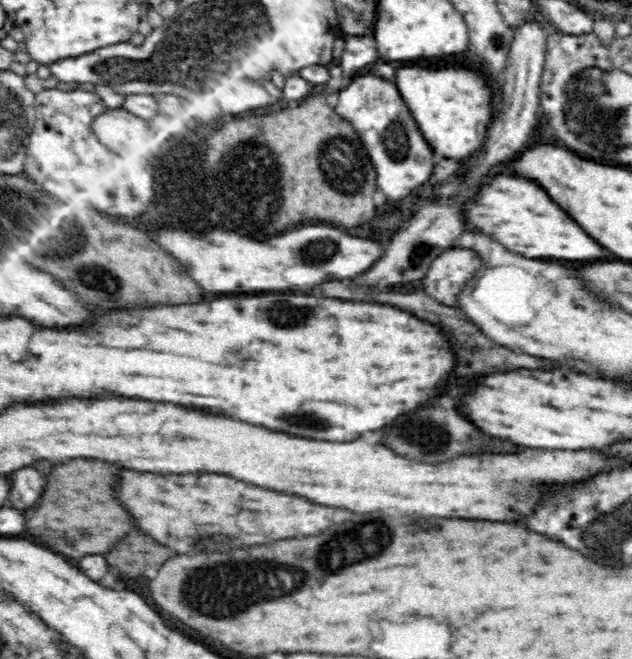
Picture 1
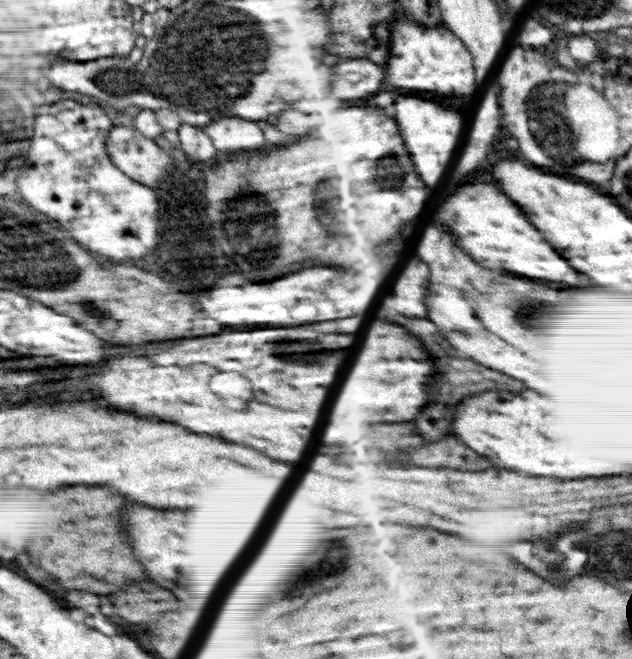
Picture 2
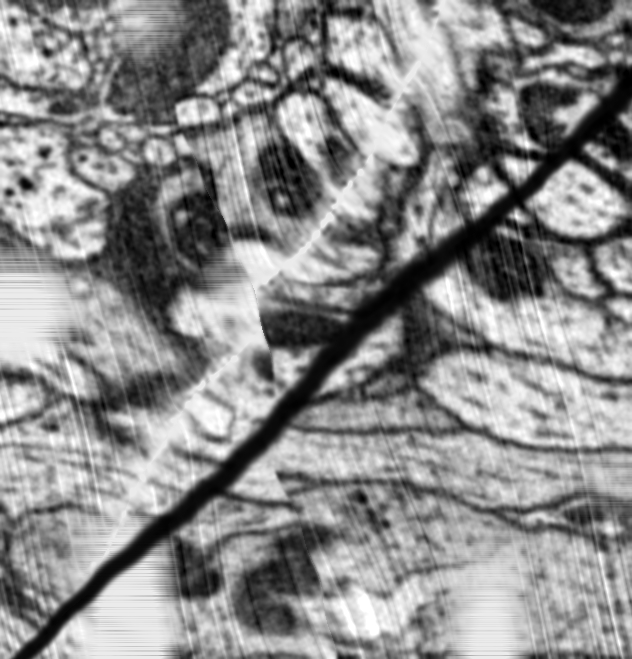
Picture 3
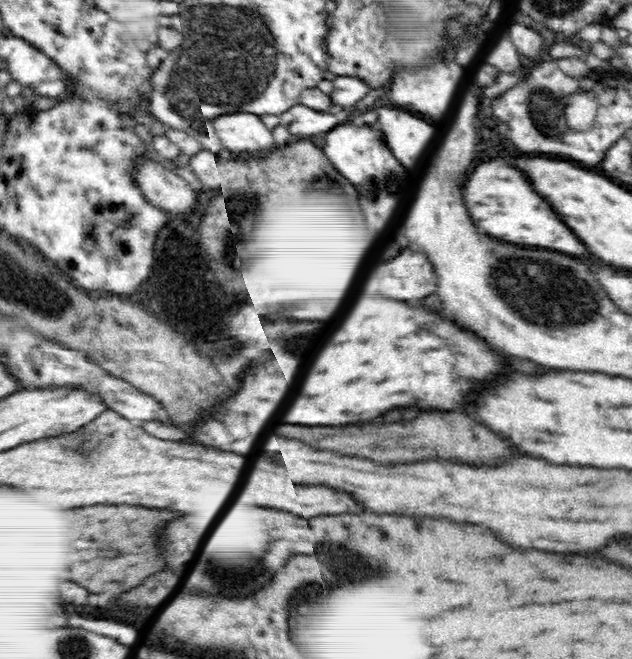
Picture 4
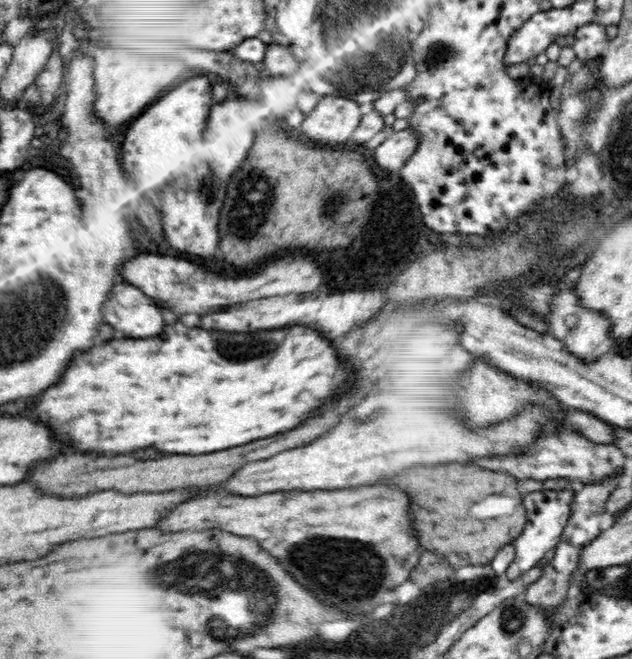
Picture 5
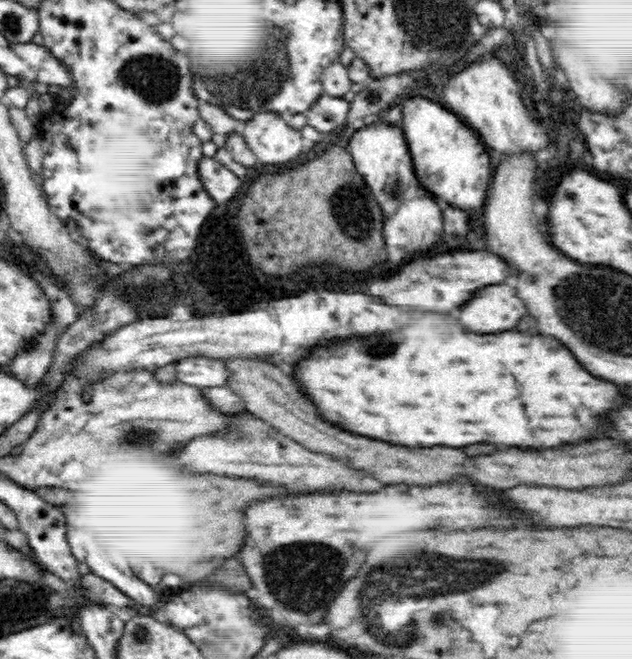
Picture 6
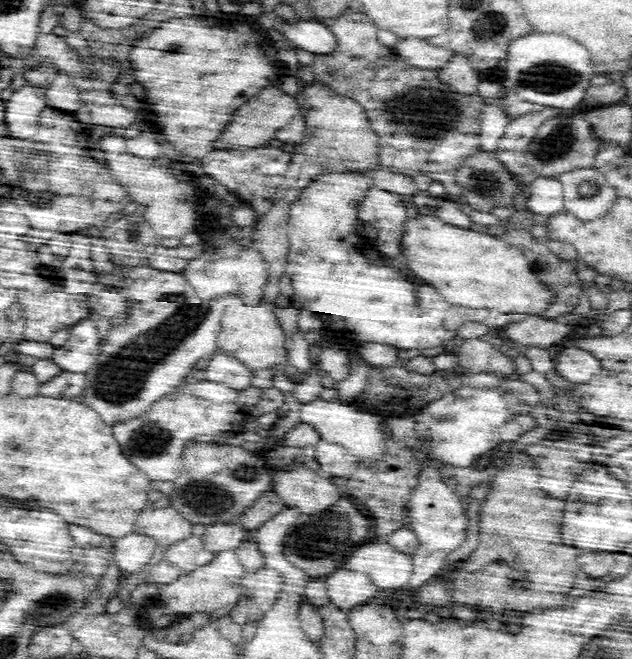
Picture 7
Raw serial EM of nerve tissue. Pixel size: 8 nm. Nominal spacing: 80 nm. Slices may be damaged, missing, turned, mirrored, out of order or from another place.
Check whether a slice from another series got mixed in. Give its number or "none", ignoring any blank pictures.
7

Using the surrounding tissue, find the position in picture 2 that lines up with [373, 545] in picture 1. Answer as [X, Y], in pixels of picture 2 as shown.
[328, 565]

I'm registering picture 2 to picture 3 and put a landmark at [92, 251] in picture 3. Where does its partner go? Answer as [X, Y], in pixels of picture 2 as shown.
[147, 257]

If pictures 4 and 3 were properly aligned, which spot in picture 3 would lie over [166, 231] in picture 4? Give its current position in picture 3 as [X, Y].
[126, 217]

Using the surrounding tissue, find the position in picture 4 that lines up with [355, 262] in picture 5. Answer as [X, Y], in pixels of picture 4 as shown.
[223, 324]

